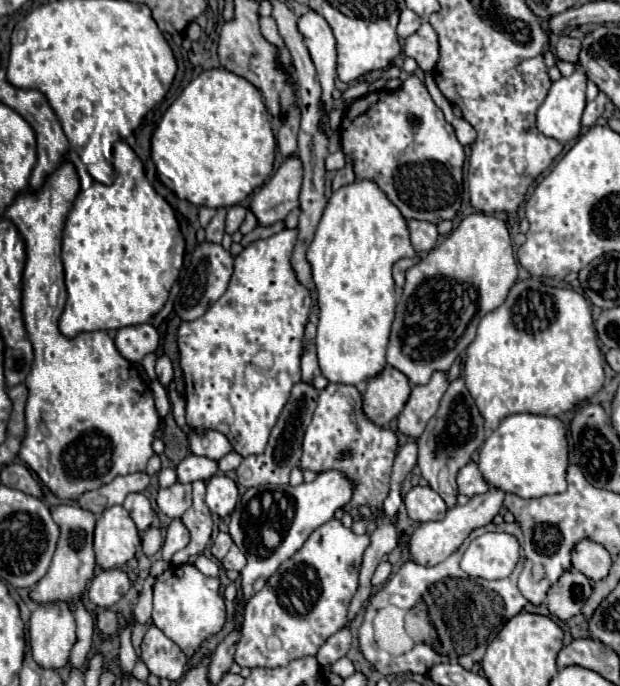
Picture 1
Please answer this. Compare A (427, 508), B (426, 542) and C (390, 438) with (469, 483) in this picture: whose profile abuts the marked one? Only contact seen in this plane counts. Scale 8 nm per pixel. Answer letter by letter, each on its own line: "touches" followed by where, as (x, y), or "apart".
A: apart
B: touches (481, 494)
C: apart

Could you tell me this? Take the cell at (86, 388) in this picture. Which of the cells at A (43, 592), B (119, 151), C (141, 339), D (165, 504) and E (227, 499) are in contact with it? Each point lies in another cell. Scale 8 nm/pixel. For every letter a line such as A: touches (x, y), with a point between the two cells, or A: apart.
A: touches (66, 502)
B: touches (65, 283)
C: touches (120, 352)
D: apart
E: apart

